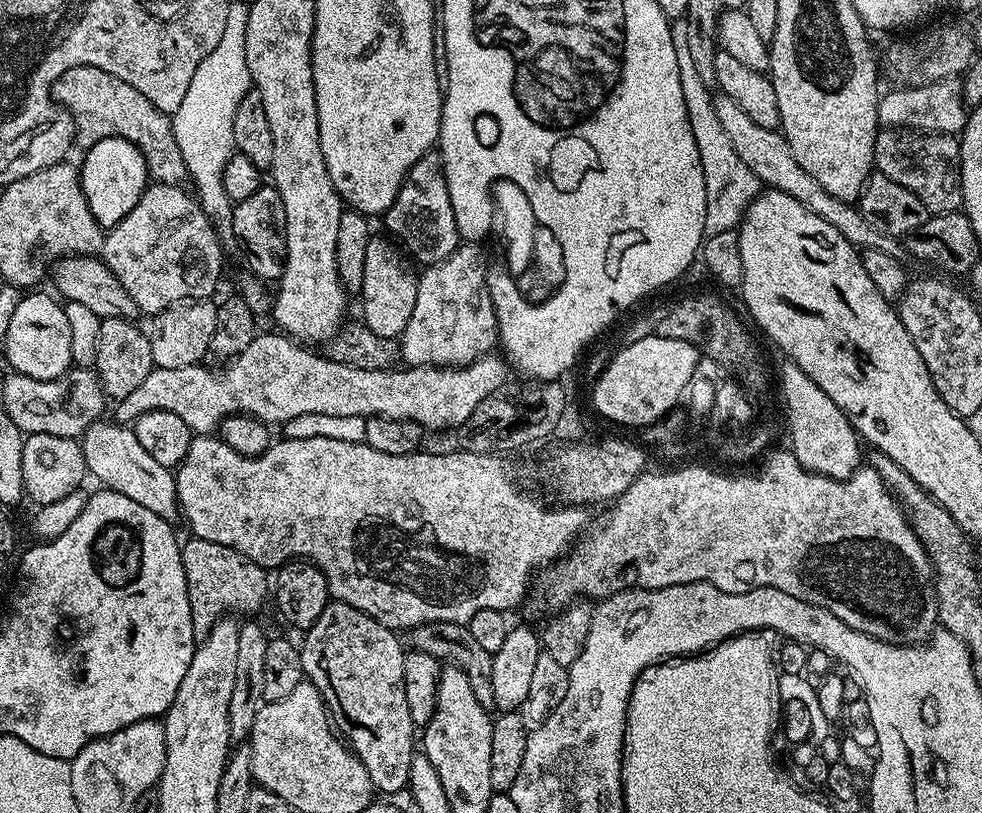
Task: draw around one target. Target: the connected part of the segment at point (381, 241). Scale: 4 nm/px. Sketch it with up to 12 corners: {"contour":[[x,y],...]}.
{"contour":[[385,235],[367,243],[363,323],[404,331],[417,273]]}

